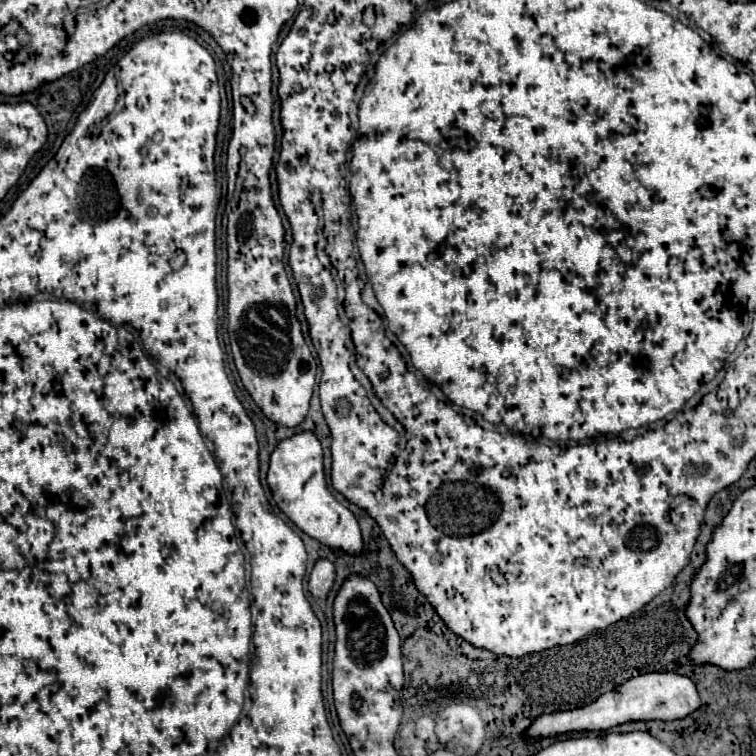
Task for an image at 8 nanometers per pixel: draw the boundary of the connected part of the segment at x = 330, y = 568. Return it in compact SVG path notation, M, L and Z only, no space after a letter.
M318 559L312 573L310 573L310 579L308 579L308 589L314 597L318 599L324 599L326 593L332 589L334 585L334 565L328 561L328 559Z

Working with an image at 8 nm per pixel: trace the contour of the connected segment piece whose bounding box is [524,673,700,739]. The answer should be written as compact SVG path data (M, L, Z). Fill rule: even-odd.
M648 673L648 675L628 679L626 683L600 695L594 703L586 707L540 715L530 723L530 727L524 733L530 739L538 739L538 737L556 737L556 735L574 733L574 731L608 731L610 727L630 723L630 721L684 719L696 707L700 707L700 697L698 697L696 685L688 677L676 675L676 673Z

